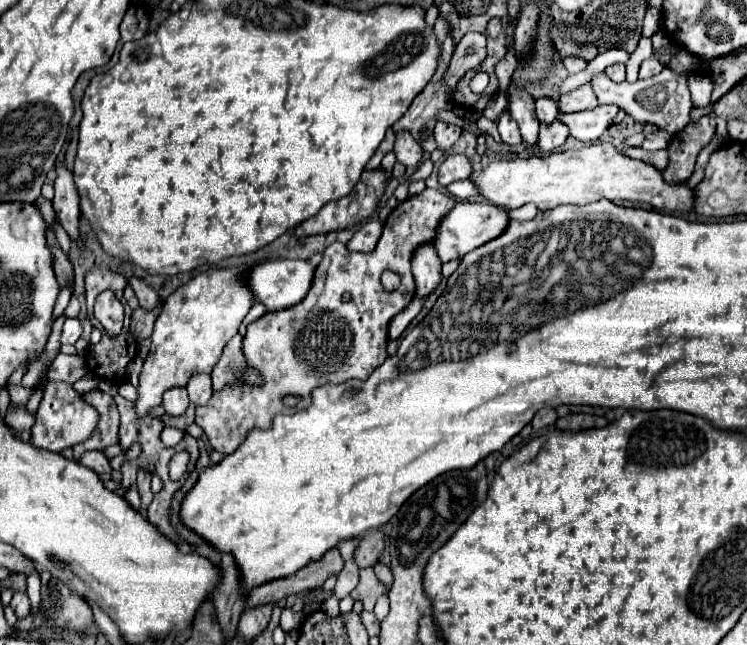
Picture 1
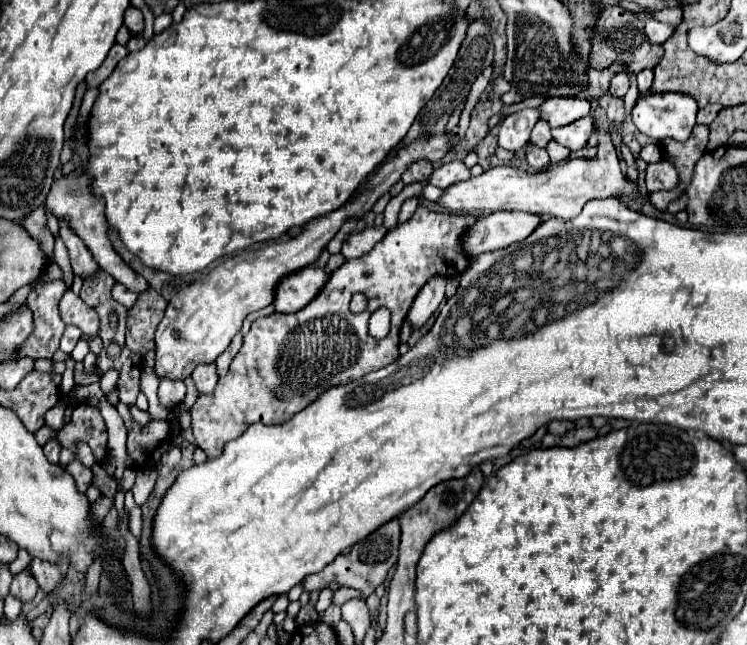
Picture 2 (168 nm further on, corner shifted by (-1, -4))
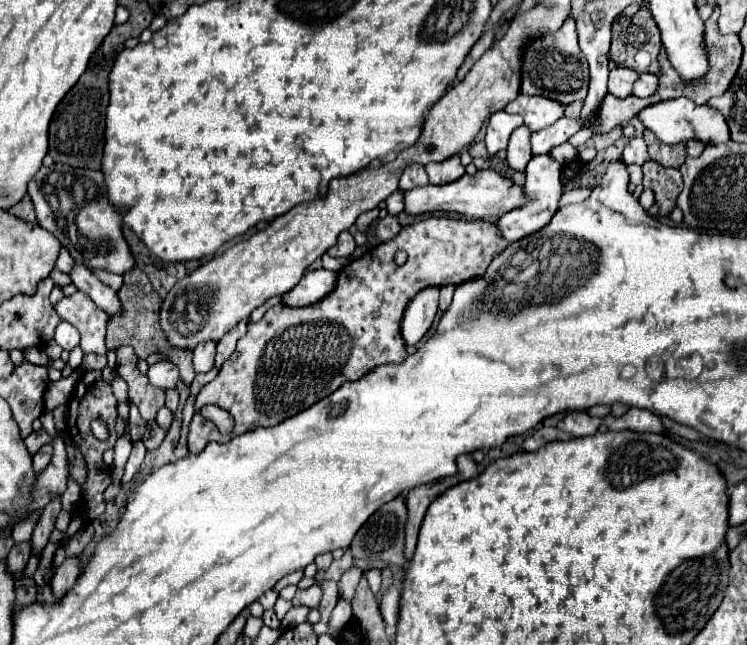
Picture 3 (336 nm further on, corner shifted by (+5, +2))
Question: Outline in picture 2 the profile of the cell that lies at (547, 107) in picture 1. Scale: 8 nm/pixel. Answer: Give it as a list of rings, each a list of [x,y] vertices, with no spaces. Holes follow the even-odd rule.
[[[536,123],[530,135],[528,145],[536,145],[536,147],[546,147],[550,141],[550,127],[546,127],[546,123]]]

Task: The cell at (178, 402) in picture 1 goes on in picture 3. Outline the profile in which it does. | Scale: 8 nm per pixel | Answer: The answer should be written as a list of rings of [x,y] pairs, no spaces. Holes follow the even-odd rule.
[[[160,361],[160,363],[150,365],[148,379],[152,385],[156,385],[160,389],[174,389],[180,381],[180,373],[178,373],[178,367],[174,363]]]

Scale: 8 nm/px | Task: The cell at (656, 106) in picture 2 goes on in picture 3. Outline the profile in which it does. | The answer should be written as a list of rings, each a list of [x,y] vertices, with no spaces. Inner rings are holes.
[[[678,97],[672,101],[658,101],[656,105],[648,105],[638,113],[640,123],[650,129],[660,141],[674,145],[680,141],[690,141],[690,139],[700,139],[706,145],[718,145],[726,143],[730,139],[728,133],[728,123],[720,113],[708,105],[696,105],[694,101],[688,101],[686,97]]]

